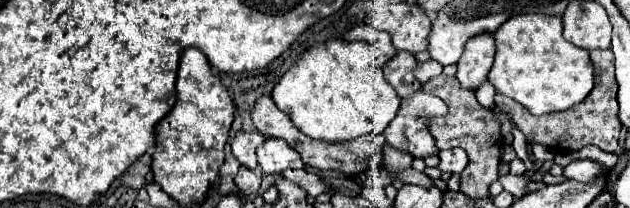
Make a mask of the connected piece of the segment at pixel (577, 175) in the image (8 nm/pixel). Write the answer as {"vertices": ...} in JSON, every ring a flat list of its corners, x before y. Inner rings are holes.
{"vertices":[[572,161,570,165,564,167,562,175,566,179,588,183,590,179,594,179,594,175,598,175,598,163,594,163,594,161]]}

